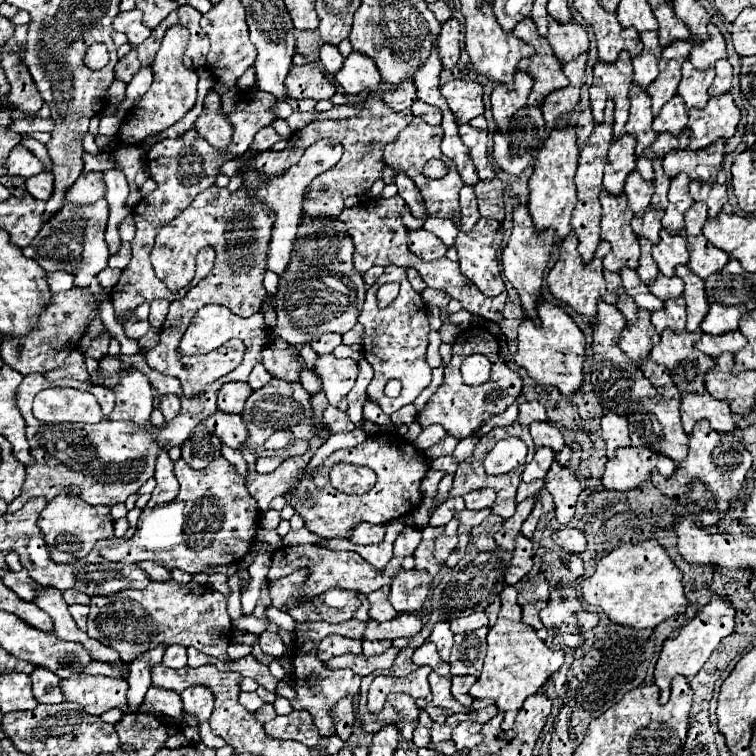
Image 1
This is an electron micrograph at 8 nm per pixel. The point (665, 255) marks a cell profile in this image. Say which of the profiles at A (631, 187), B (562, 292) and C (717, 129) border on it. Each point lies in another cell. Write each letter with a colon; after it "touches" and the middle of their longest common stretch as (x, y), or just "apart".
A: apart
B: apart
C: apart

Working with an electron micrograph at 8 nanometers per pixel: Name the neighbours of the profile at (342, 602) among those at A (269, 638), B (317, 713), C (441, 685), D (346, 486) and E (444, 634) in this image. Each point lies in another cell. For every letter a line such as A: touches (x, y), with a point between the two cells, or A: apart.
A: apart
B: touches (325, 620)
C: apart
D: apart
E: apart

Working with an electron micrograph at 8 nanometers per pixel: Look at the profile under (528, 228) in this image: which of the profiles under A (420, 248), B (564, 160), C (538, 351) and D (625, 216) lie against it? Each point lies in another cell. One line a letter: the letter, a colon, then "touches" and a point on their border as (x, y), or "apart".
A: apart
B: touches (536, 227)
C: touches (537, 313)
D: apart

